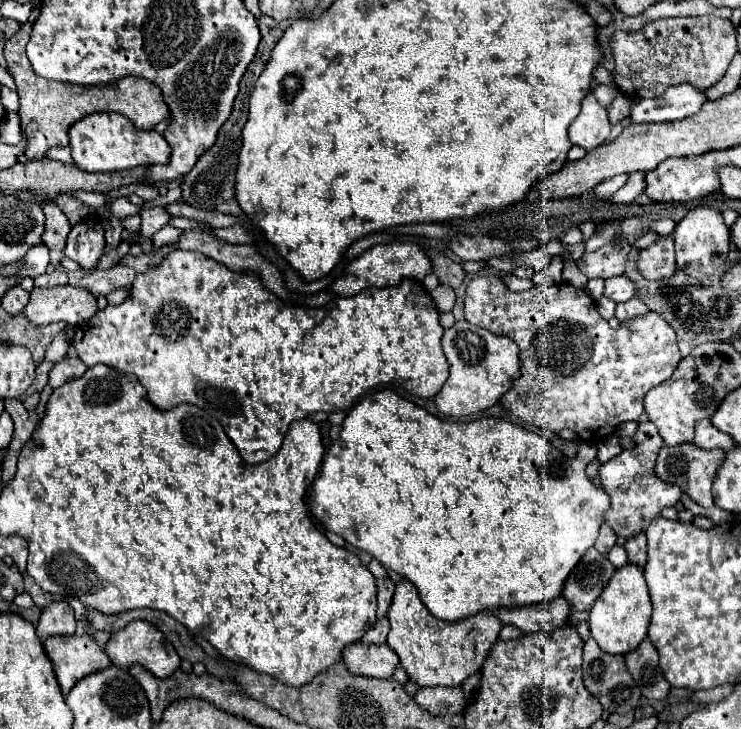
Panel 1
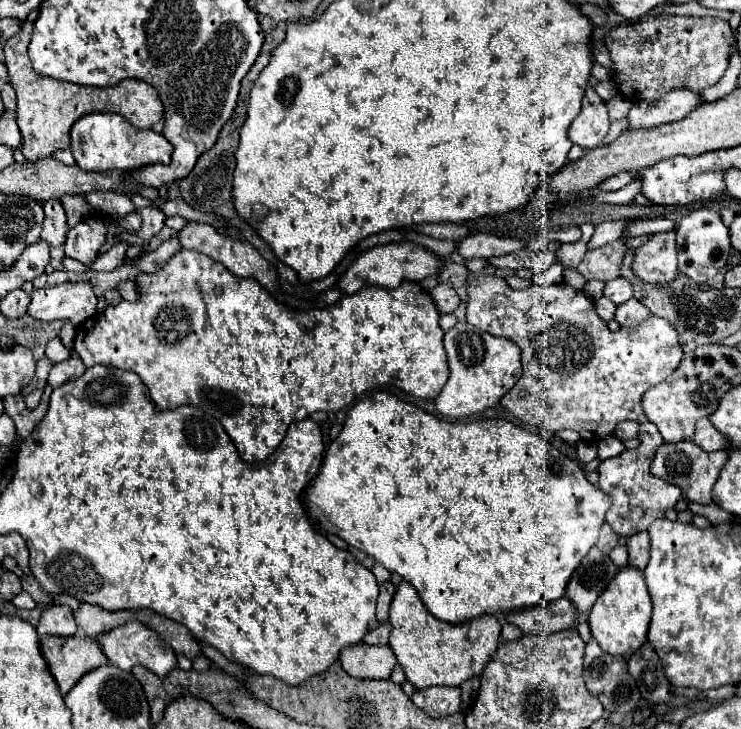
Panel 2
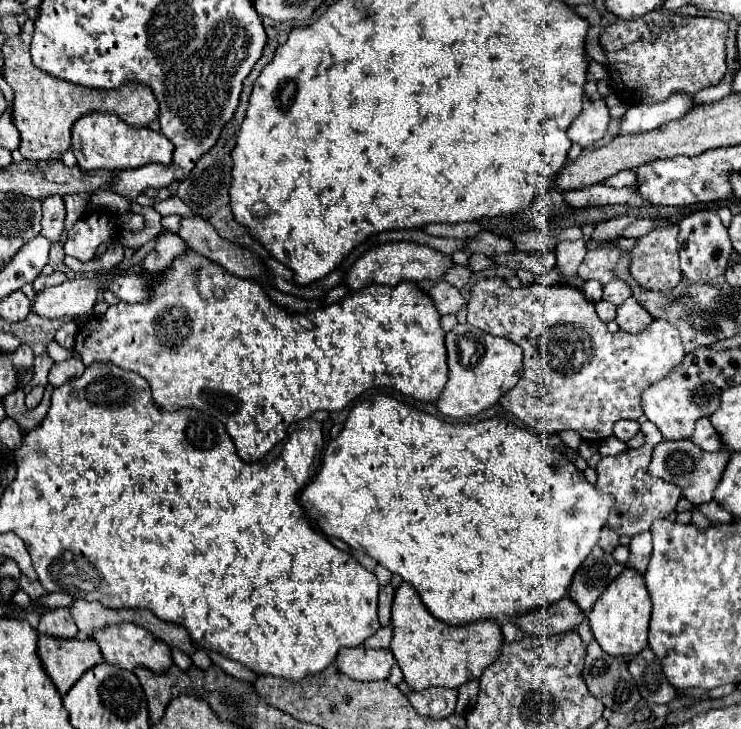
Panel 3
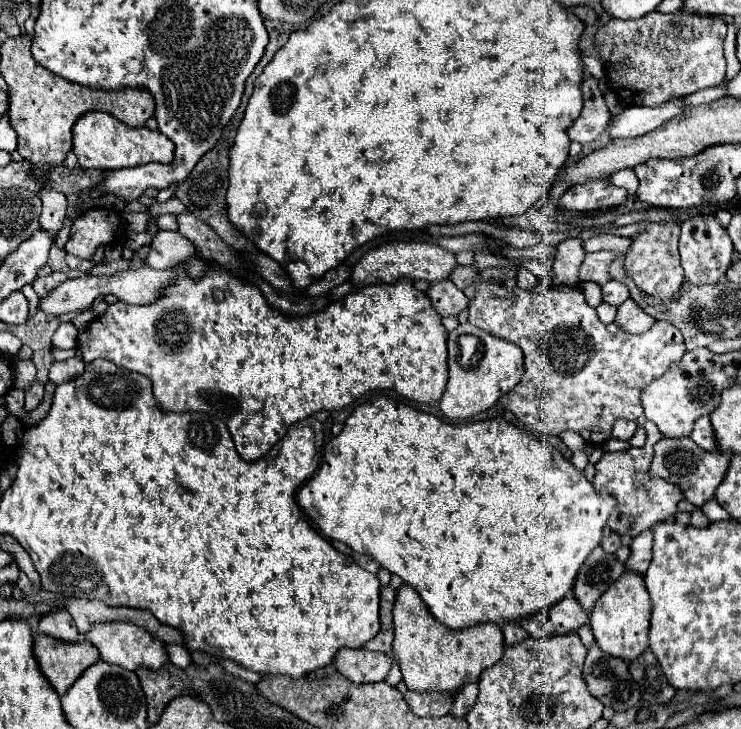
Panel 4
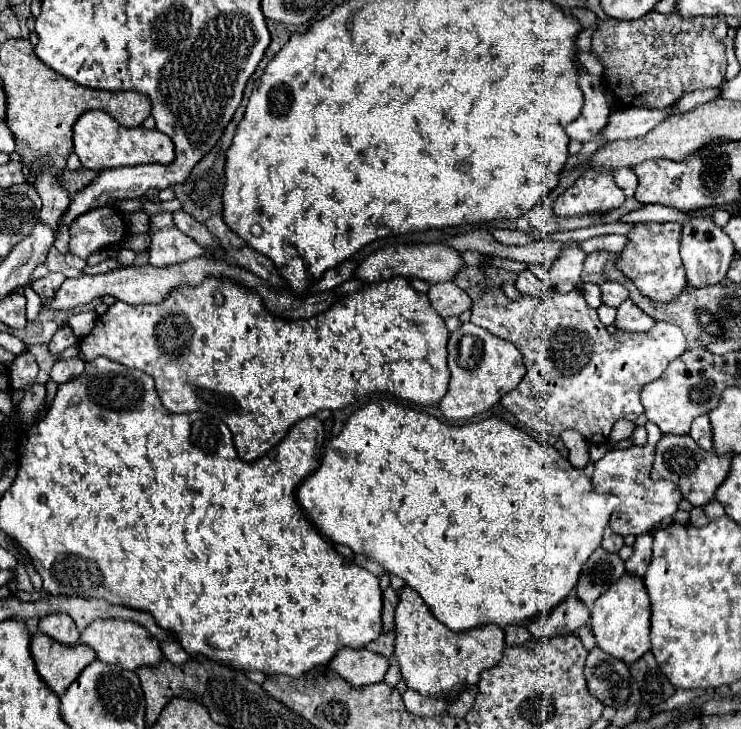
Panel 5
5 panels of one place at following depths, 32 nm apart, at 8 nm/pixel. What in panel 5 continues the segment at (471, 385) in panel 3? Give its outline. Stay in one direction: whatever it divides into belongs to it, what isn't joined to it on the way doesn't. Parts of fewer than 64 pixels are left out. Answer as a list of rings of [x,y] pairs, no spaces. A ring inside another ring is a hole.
[[[472,322],[462,324],[450,334],[448,368],[452,376],[446,396],[440,400],[440,410],[450,420],[466,420],[492,408],[506,392],[514,390],[526,374],[520,350],[512,342],[496,338]]]

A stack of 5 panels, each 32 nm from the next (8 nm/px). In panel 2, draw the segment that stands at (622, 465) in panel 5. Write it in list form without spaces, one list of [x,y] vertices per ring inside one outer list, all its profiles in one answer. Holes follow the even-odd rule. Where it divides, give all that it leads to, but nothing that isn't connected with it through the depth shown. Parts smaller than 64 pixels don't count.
[[[642,422],[638,430],[640,446],[636,450],[624,450],[622,454],[608,458],[606,462],[600,462],[598,476],[600,476],[600,490],[604,490],[612,498],[612,506],[606,512],[606,522],[612,526],[612,530],[618,536],[634,536],[642,530],[646,530],[656,518],[662,518],[668,508],[674,508],[674,504],[682,498],[682,490],[674,484],[668,484],[650,472],[650,464],[654,460],[656,448],[664,444],[658,428],[652,422]]]

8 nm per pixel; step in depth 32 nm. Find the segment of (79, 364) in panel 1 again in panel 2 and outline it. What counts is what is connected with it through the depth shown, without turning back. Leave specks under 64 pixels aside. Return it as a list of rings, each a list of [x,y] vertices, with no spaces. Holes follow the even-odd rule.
[[[70,356],[68,360],[54,364],[54,368],[50,370],[50,376],[48,376],[48,384],[52,388],[58,388],[58,386],[62,386],[68,380],[80,378],[84,372],[86,372],[84,362],[78,356]]]

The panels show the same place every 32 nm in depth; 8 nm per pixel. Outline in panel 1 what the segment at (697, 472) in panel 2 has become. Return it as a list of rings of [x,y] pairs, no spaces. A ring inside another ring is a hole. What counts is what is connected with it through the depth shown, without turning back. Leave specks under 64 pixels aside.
[[[680,444],[680,446],[664,446],[660,450],[660,458],[656,462],[656,476],[664,482],[670,482],[670,484],[676,484],[680,486],[682,492],[686,492],[696,504],[700,504],[702,508],[712,508],[714,506],[714,500],[712,500],[712,478],[716,476],[716,468],[718,464],[722,462],[724,458],[724,450],[720,448],[714,448],[714,450],[704,450],[704,448],[698,448],[696,444]]]

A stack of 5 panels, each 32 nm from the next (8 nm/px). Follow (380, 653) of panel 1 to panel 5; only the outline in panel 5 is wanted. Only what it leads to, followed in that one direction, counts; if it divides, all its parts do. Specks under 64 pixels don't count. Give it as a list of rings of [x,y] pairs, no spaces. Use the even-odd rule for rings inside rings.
[[[342,648],[332,658],[330,666],[352,686],[366,686],[376,684],[384,678],[390,668],[390,660],[384,660],[382,656],[376,656],[376,652],[368,652],[366,648]]]

